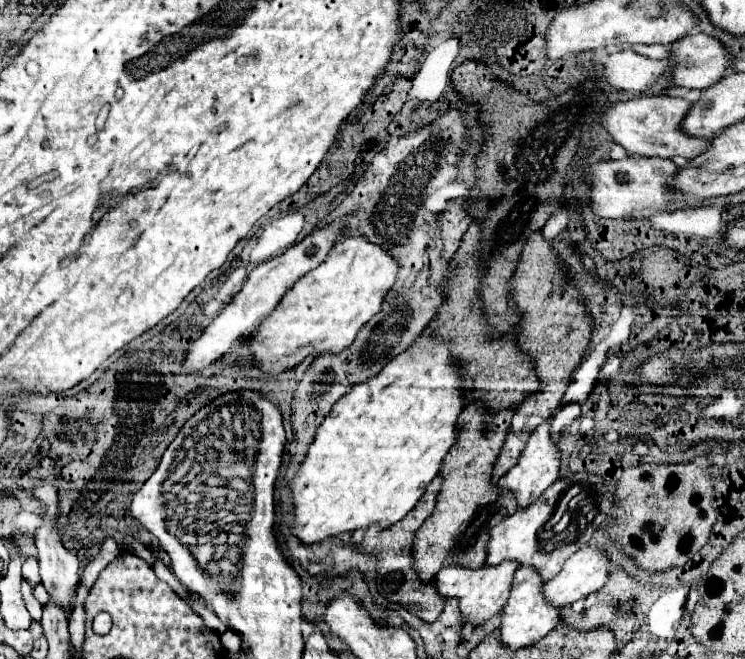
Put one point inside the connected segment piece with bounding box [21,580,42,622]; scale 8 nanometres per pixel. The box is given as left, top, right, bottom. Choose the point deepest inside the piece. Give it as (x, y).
(32, 605)

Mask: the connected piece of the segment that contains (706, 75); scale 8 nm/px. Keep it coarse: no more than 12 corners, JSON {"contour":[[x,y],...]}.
{"contour":[[691,32],[673,44],[671,84],[709,88],[729,72],[725,46]]}

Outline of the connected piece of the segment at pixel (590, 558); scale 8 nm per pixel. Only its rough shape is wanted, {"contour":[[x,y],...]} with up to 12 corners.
{"contour":[[581,548],[543,584],[553,608],[597,592],[613,564]]}

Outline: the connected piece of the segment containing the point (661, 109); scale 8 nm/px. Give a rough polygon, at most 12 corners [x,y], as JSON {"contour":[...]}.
{"contour":[[691,102],[607,104],[601,126],[629,156],[695,158],[709,142],[679,130]]}

